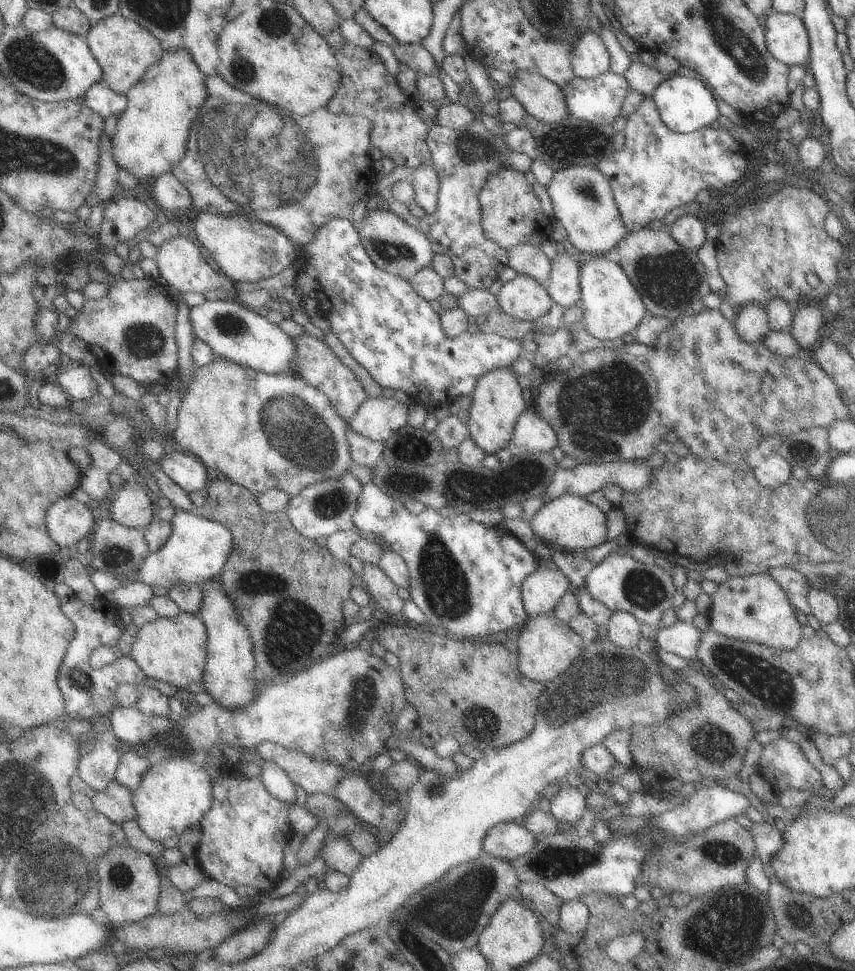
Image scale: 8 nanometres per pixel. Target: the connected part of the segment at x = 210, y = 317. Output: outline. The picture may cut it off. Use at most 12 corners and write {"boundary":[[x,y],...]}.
{"boundary":[[239,302],[192,307],[195,336],[222,359],[293,370],[295,340]]}

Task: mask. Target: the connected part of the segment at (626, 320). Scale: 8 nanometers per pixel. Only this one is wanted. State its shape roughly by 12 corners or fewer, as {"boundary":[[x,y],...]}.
{"boundary":[[613,255],[583,257],[582,326],[629,339],[648,314]]}

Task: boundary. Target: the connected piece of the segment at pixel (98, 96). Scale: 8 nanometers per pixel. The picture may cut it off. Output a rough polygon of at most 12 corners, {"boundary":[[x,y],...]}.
{"boundary":[[104,81],[94,83],[85,105],[103,119],[119,119],[127,95],[116,94]]}

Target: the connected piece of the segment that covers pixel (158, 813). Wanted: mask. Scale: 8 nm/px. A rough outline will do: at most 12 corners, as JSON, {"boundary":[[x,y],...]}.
{"boundary":[[172,756],[133,792],[136,822],[166,840],[212,806],[208,772]]}

